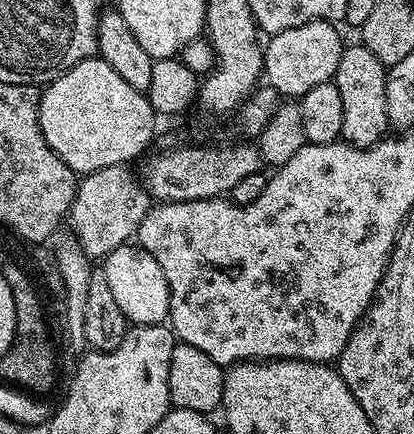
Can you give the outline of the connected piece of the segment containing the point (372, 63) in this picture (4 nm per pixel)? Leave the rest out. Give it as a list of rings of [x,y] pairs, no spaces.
[[[361,42],[348,43],[344,47],[341,62],[337,62],[337,74],[333,82],[337,86],[337,94],[341,94],[341,106],[345,110],[342,139],[346,143],[353,144],[357,148],[370,148],[372,144],[388,135],[389,125],[385,106],[387,74],[388,69],[379,61],[377,54],[373,54],[373,50],[369,50]]]

